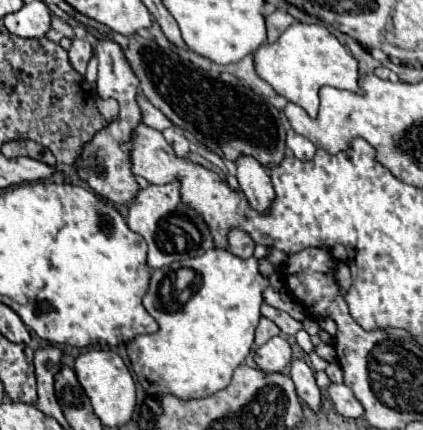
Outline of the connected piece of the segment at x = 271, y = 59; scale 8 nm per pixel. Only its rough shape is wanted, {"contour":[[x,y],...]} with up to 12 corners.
{"contour":[[295,23],[253,53],[275,93],[317,117],[319,89],[359,93],[353,55]]}

